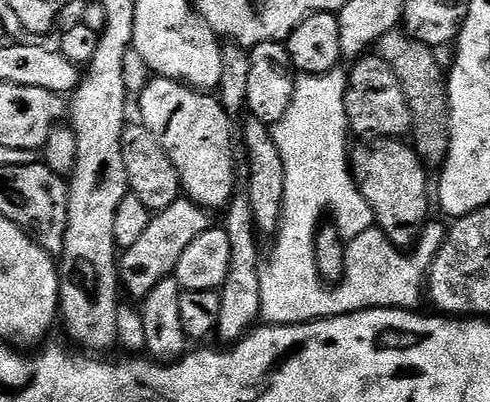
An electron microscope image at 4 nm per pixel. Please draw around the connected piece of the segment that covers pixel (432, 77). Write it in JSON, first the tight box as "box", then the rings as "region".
{"box":[376,27,450,166],"region":[[[397,27],[379,38],[376,53],[384,63],[388,63],[388,67],[392,67],[392,71],[396,71],[396,79],[400,79],[400,85],[404,87],[414,120],[412,144],[418,158],[427,166],[441,166],[450,150],[450,90],[444,65],[442,69],[434,54],[437,52]]]}

